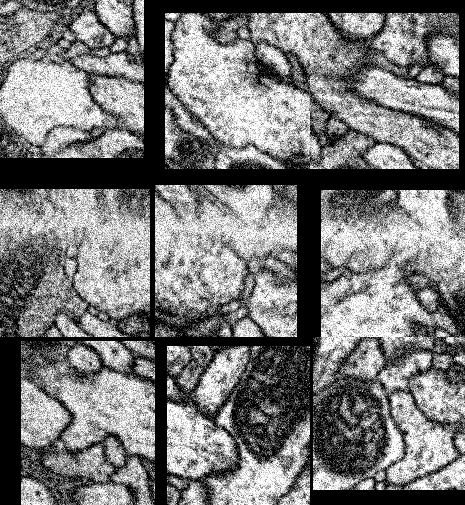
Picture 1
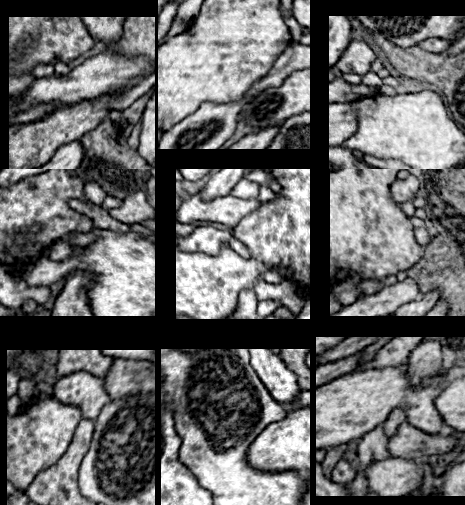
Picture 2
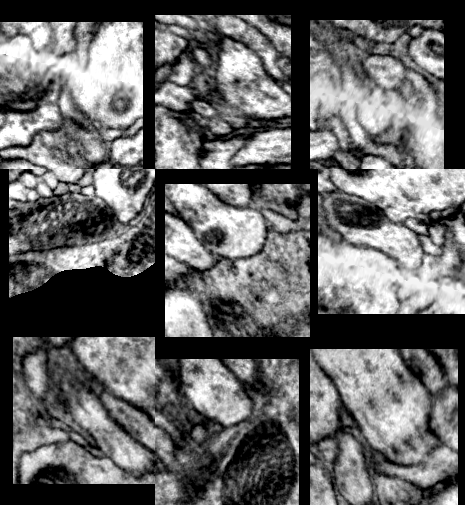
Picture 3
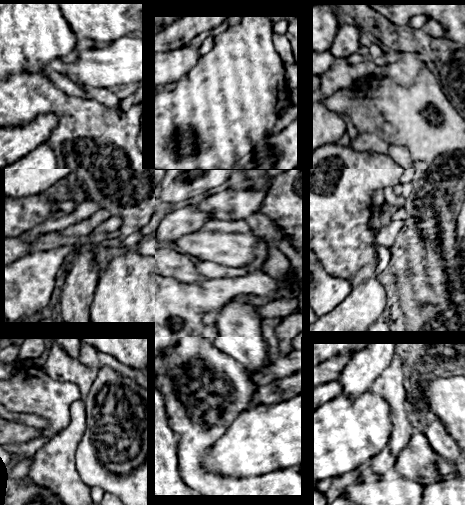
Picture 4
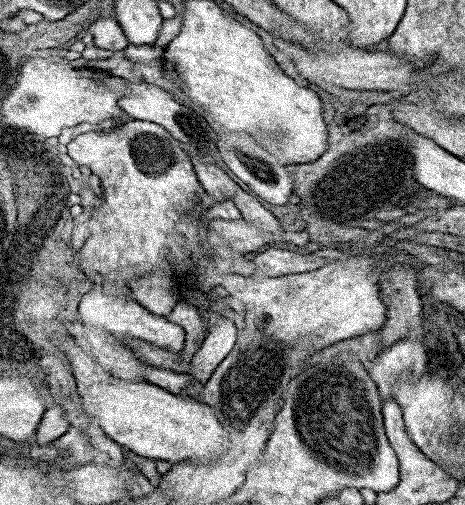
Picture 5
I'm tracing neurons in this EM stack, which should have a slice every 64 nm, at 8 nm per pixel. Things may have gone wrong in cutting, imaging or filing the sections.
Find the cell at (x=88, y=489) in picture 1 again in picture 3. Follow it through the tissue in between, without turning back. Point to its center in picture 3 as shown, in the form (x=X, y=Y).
(x=352, y=480)

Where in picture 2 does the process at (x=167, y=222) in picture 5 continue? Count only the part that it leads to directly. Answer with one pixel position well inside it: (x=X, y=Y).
(x=336, y=203)

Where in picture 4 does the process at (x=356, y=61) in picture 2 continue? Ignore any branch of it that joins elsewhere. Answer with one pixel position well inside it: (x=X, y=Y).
(x=346, y=41)

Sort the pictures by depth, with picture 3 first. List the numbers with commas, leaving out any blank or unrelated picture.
3, 4, 5, 2, 1

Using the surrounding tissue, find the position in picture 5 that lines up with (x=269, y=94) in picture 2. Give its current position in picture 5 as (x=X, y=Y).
(x=187, y=112)

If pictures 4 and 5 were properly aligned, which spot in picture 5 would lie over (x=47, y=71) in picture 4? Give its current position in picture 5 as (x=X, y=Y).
(x=416, y=73)

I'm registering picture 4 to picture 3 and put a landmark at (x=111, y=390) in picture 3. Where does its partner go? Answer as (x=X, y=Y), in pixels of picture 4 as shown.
(x=133, y=33)

